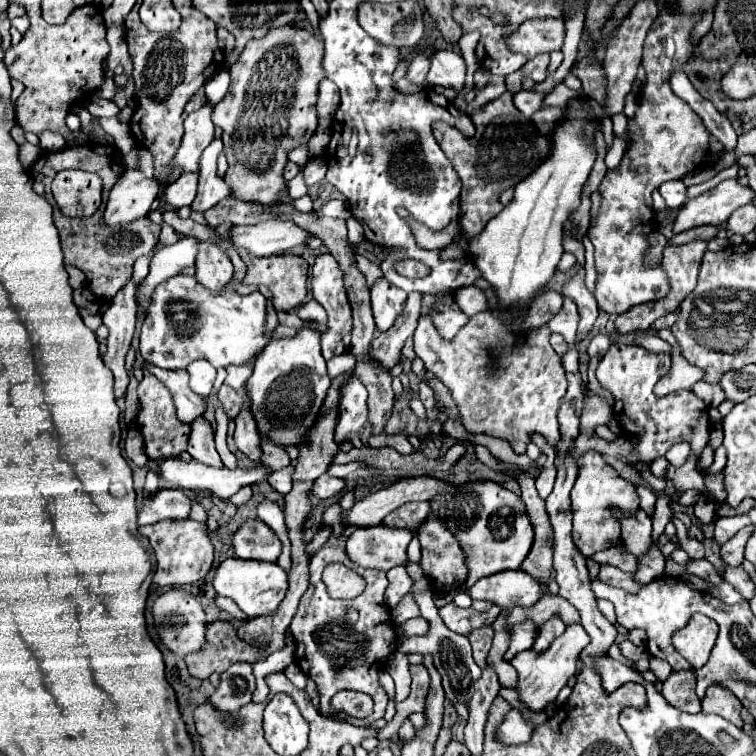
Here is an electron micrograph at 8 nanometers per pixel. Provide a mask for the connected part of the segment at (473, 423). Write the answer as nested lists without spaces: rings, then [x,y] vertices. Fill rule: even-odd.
[[[434,308],[428,314],[418,318],[418,328],[414,332],[414,352],[418,358],[424,360],[426,368],[434,372],[450,388],[452,398],[462,414],[464,428],[472,434],[482,432],[496,438],[504,438],[512,444],[516,454],[524,454],[526,444],[530,442],[528,432],[540,432],[548,438],[550,444],[556,444],[560,440],[560,434],[558,434],[558,406],[560,404],[558,402],[568,390],[568,380],[566,380],[566,370],[562,366],[562,358],[550,346],[552,332],[546,326],[540,328],[540,338],[524,330],[506,332],[504,324],[498,318],[494,318],[494,314],[480,312],[476,314],[476,318],[470,318],[466,326],[462,326],[462,330],[458,332],[458,338],[452,338],[450,342],[446,342],[446,338],[442,338],[438,330],[434,330],[430,322],[430,314],[434,314]],[[490,352],[496,352],[500,356],[500,370],[496,372],[490,372]]]

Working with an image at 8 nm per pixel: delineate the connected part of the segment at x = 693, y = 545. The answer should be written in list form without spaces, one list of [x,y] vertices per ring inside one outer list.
[[[672,518],[671,522],[676,527],[680,547],[685,550],[692,559],[702,559],[705,553],[703,544],[687,535],[687,529],[681,520]]]

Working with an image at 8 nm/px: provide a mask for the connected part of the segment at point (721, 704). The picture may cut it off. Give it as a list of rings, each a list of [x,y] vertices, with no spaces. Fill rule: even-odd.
[[[712,684],[706,690],[706,696],[702,698],[702,712],[704,714],[718,714],[718,716],[730,720],[732,724],[736,724],[738,728],[742,726],[740,708],[742,708],[742,704],[722,684]]]

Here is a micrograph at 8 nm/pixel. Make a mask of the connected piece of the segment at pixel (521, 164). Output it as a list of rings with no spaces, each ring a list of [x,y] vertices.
[[[504,92],[502,96],[498,96],[496,100],[480,106],[474,114],[472,114],[472,122],[476,126],[476,134],[472,138],[464,138],[456,128],[448,126],[446,122],[434,122],[434,136],[440,144],[440,148],[444,150],[444,154],[452,160],[460,180],[462,180],[462,192],[460,192],[460,214],[458,214],[458,222],[460,222],[460,236],[456,242],[448,244],[446,248],[440,250],[440,258],[442,260],[462,260],[468,254],[468,244],[470,240],[480,234],[486,226],[486,222],[490,218],[494,218],[498,214],[498,210],[502,210],[502,204],[498,200],[498,194],[504,188],[516,186],[522,178],[526,178],[536,166],[542,164],[542,160],[546,160],[548,152],[550,152],[550,138],[542,136],[534,130],[534,124],[530,118],[524,118],[512,104],[512,92]]]

